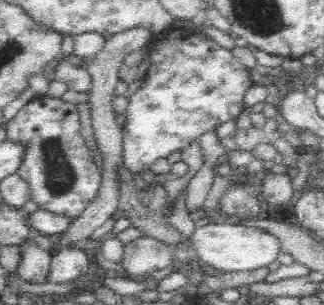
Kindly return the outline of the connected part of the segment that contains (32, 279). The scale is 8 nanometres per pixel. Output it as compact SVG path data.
M32 239L23 245L23 260L16 271L21 282L29 284L51 284L49 279L51 256L35 245Z

